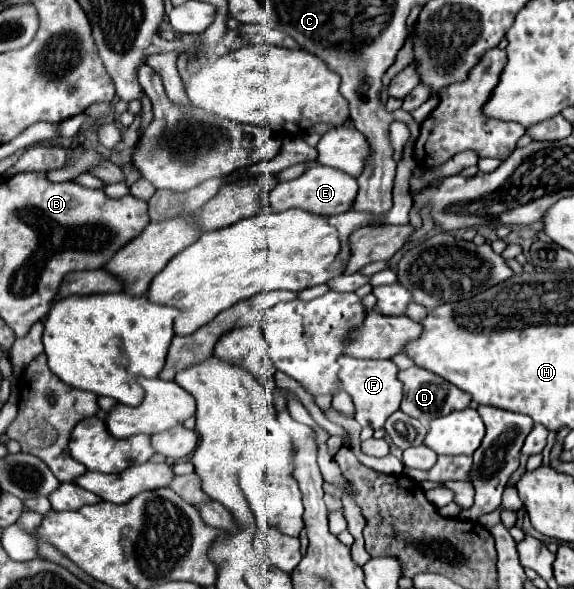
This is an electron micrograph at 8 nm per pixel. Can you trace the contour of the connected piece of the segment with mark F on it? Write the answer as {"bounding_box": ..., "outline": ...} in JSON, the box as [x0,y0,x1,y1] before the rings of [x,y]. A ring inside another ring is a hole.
{"bounding_box":[340,356,402,430],"outline":[[[340,356],[340,380],[344,390],[352,396],[356,406],[356,420],[360,426],[370,426],[372,430],[384,428],[386,418],[400,408],[402,384],[398,380],[398,366],[392,360],[358,360],[352,356]]]}

